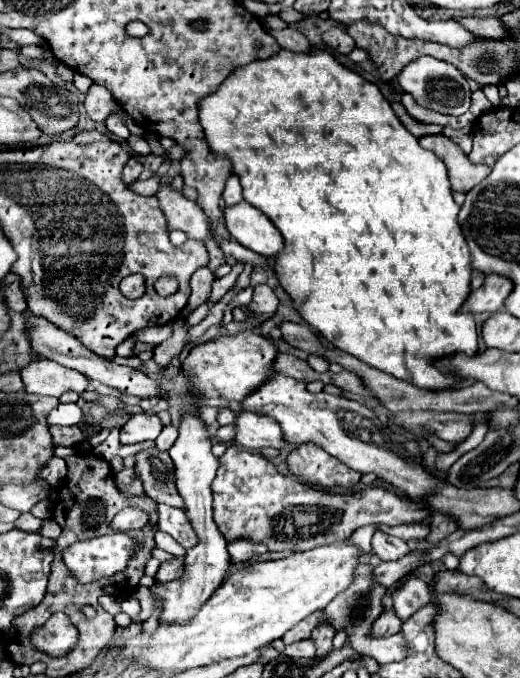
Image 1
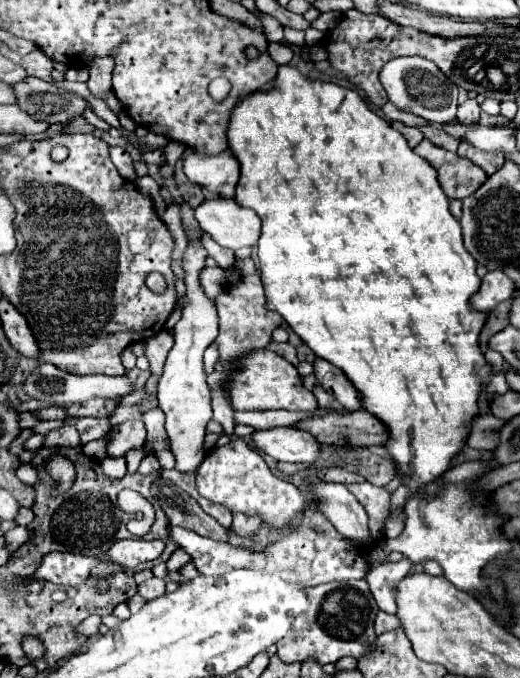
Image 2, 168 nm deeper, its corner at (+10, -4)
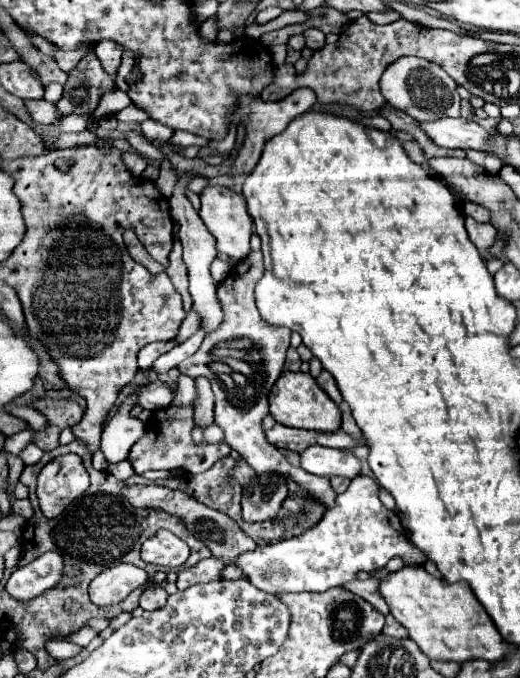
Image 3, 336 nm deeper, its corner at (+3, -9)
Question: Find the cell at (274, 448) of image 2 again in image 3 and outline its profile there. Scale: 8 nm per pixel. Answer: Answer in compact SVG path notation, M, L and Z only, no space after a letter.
M313 445L301 451L299 459L301 459L301 467L313 475L323 475L323 477L343 475L353 479L361 473L359 459L351 451L339 451L339 449Z

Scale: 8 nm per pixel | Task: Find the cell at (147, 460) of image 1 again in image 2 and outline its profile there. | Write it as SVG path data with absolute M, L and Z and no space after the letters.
M158 478L152 484L150 492L160 502L172 526L192 530L212 540L222 540L222 542L228 540L228 530L222 528L212 516L208 516L200 508L200 504L190 494L186 494L182 488L178 488L174 482L166 478Z

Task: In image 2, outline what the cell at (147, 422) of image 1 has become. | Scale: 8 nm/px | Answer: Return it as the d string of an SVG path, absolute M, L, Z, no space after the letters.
M126 420L118 424L108 436L106 436L106 452L110 457L125 456L126 450L132 446L142 446L146 442L146 428L140 420Z

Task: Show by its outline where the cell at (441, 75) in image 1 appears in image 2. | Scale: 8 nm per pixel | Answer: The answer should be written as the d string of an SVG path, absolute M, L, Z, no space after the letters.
M406 56L406 58L392 58L380 70L380 84L388 94L388 100L410 114L416 114L430 122L452 122L456 118L456 98L458 88L456 84L446 78L440 68L420 56Z

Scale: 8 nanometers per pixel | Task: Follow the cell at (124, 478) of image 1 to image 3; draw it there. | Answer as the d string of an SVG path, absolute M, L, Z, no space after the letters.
M165 407L157 409L153 417L147 421L147 433L141 441L131 447L129 461L137 475L149 469L185 469L189 473L207 471L217 459L229 455L227 443L193 443L193 411L189 407Z

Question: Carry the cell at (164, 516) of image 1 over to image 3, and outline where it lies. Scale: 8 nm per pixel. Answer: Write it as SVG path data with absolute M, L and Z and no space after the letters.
M367 475L351 481L337 505L329 509L313 527L291 539L257 547L233 559L249 581L267 593L321 593L357 579L359 571L379 571L391 557L403 557L403 563L425 563L427 557L407 539L401 519L379 501L379 485Z

